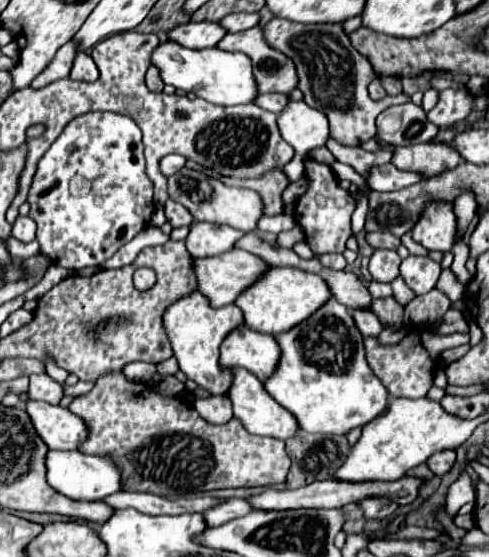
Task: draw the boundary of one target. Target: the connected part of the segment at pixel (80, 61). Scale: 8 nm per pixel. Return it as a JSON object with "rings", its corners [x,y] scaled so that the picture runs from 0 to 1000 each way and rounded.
{"rings":[[[166,95],[153,102],[149,124],[141,131],[141,142],[157,142],[157,145],[198,145],[202,127],[194,110],[182,102],[182,95]]]}

